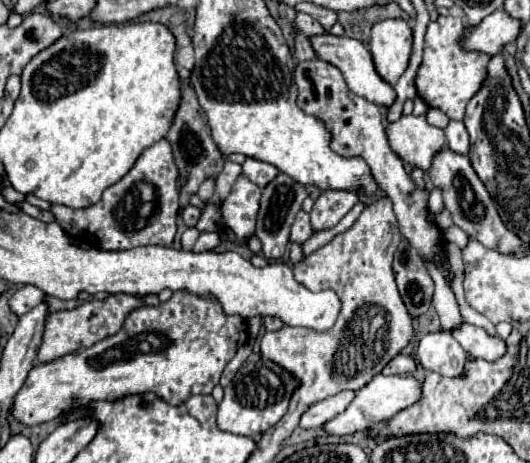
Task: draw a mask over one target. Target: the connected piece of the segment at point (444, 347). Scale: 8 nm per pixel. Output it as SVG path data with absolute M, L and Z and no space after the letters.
M447 331L427 333L417 347L417 359L427 371L445 377L461 377L467 363L467 353Z

